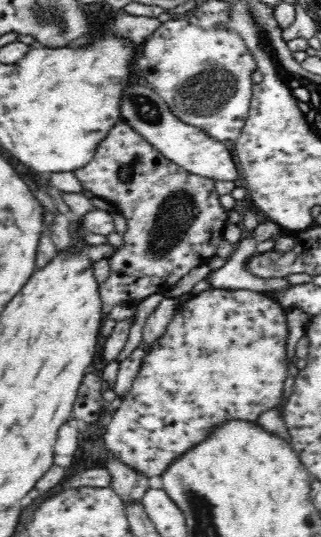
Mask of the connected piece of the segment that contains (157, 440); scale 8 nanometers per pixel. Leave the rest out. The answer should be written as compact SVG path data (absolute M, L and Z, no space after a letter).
M212 288L180 303L165 333L148 351L119 409L105 421L104 440L109 453L139 473L155 477L166 471L171 461L203 441L219 423L227 419L256 422L263 411L280 407L285 380L294 371L287 358L287 311L269 296L247 289Z

